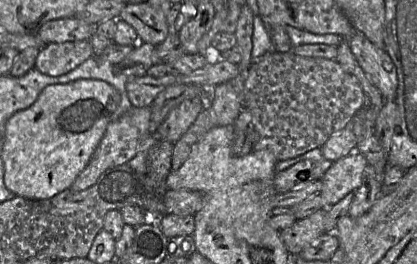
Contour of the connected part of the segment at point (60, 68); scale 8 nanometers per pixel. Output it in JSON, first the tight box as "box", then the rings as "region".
{"box":[34,40,93,77],"region":[[[89,40],[49,43],[40,49],[34,67],[43,74],[57,77],[75,69],[93,53]]]}

